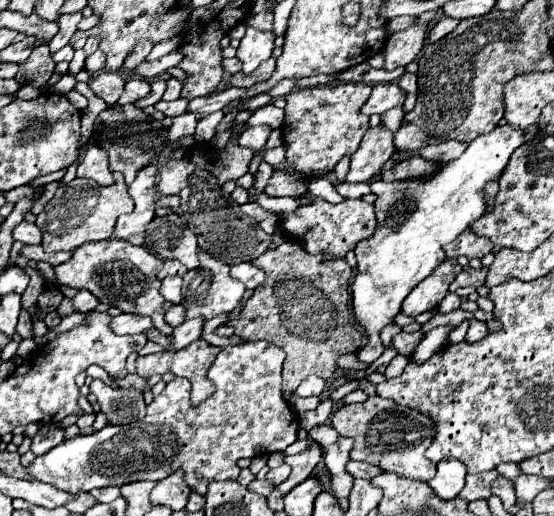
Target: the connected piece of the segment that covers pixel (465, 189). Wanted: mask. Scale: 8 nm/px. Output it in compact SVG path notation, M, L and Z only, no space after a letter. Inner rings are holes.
M502 123L490 133L476 137L458 159L444 163L432 179L396 183L378 179L370 183L370 191L378 197L374 203L378 227L370 239L360 241L354 249L358 265L352 281L354 319L360 327L364 327L368 337L364 349L358 351L360 361L374 363L386 351L380 331L394 323L394 317L402 311L402 301L408 293L432 275L446 259L444 245L454 241L470 227L470 223L484 215L484 185L498 179L514 149L530 141L536 133L536 125L518 131L508 123Z

